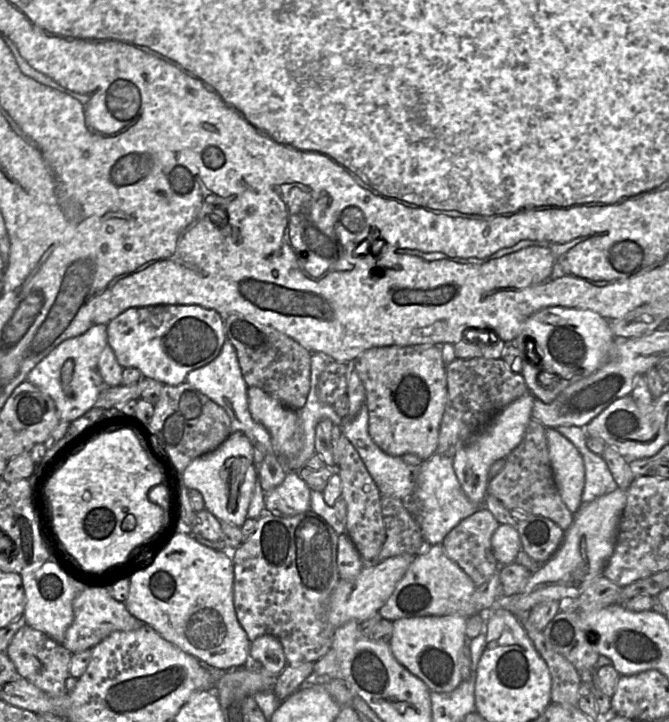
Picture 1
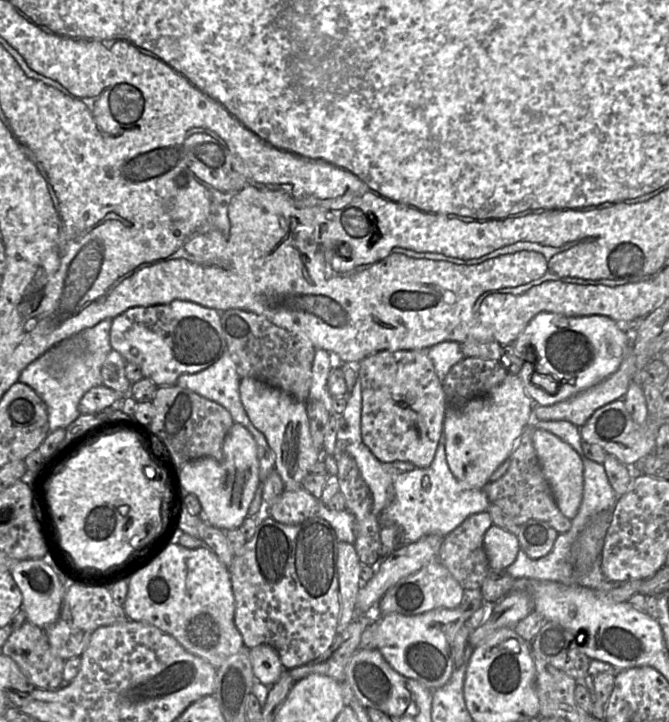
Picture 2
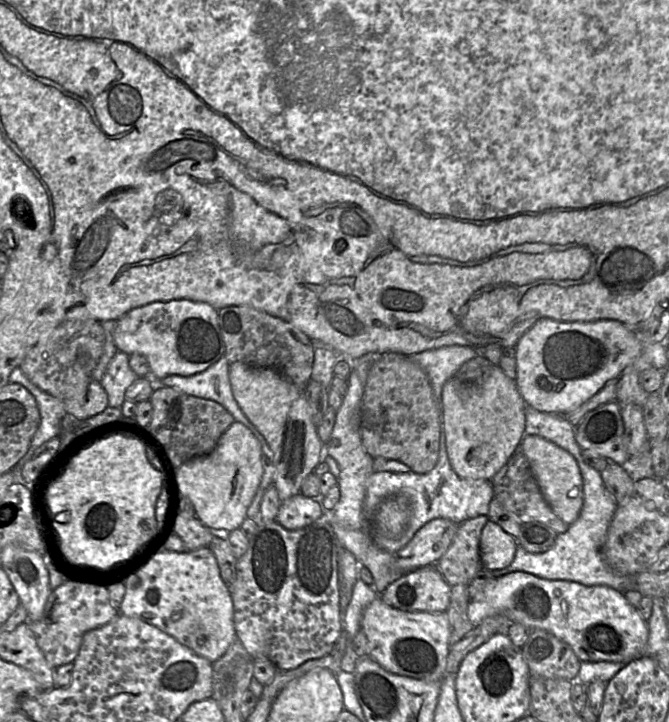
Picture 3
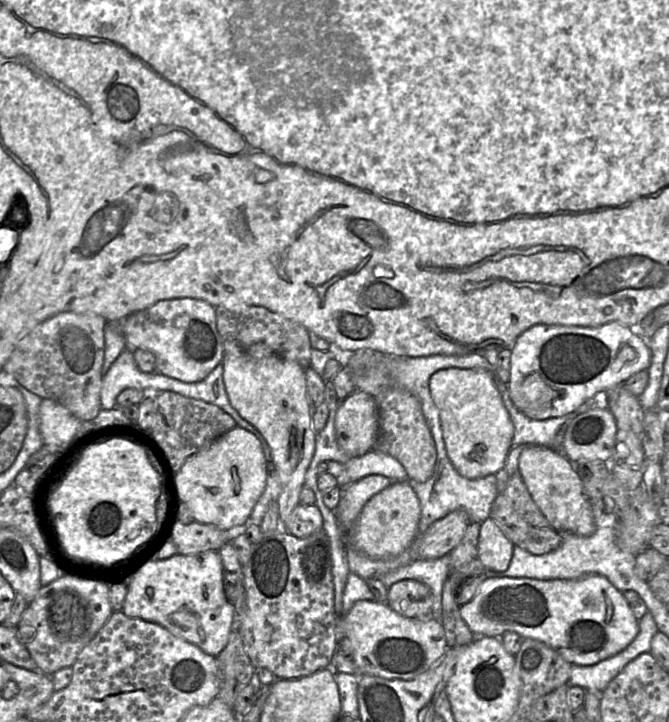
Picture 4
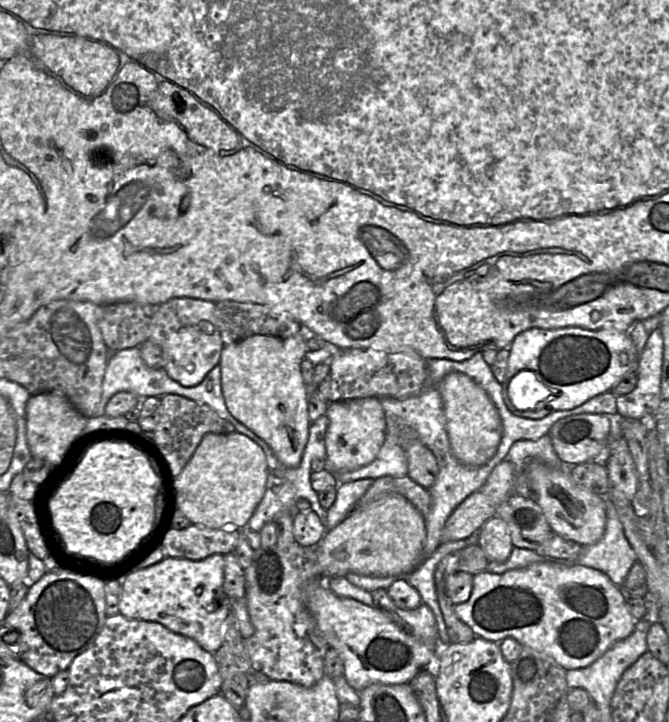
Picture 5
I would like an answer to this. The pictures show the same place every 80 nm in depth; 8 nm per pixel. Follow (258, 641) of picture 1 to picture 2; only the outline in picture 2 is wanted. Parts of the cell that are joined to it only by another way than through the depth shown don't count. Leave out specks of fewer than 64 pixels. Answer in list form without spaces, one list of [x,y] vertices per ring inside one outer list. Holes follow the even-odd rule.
[[[260,644],[249,649],[249,656],[255,681],[271,686],[284,671],[277,651],[268,644]]]

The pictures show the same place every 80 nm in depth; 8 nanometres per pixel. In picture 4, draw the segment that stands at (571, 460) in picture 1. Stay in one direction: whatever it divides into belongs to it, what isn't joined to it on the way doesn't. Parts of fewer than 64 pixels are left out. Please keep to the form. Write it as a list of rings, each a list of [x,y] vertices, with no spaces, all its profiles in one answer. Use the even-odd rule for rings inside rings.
[[[530,445],[524,448],[519,457],[519,471],[532,499],[551,528],[559,533],[572,533],[582,537],[594,534],[596,524],[584,492],[583,481],[566,456],[546,446]]]

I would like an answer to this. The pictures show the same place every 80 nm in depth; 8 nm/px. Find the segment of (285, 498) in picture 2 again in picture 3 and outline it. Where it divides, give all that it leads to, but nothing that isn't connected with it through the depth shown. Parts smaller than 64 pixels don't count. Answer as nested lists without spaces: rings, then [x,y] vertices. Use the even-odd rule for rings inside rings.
[[[299,493],[281,503],[276,521],[287,530],[297,530],[318,520],[324,511],[320,499]]]

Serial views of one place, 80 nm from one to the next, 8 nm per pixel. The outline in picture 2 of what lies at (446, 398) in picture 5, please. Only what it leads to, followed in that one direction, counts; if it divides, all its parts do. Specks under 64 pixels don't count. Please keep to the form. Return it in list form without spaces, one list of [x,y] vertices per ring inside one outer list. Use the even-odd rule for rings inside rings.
[[[508,374],[501,384],[486,395],[473,398],[463,405],[448,406],[443,422],[443,436],[446,459],[452,474],[473,488],[484,489],[494,471],[516,448],[525,427],[532,422],[533,406],[534,403],[527,395],[521,380],[513,374]]]

